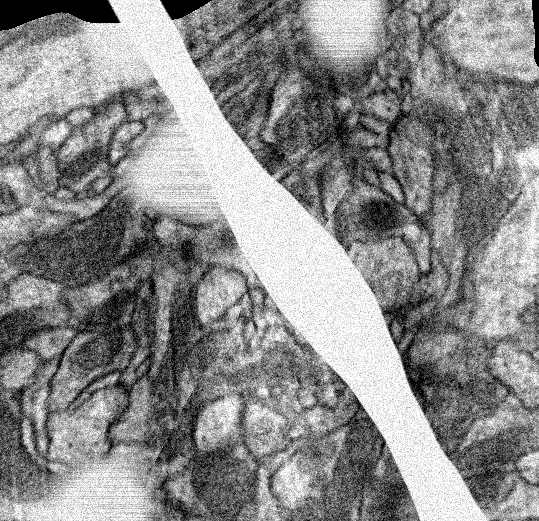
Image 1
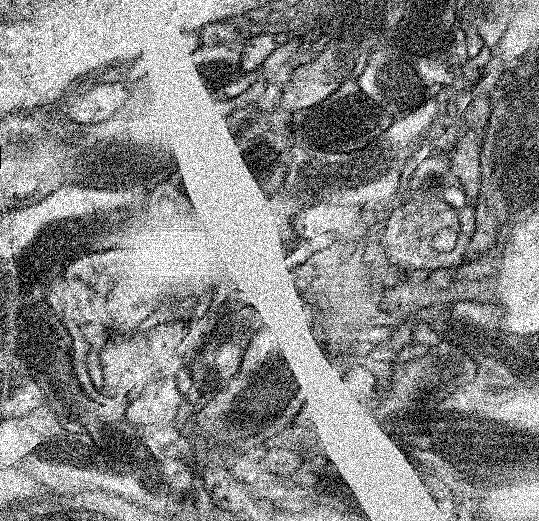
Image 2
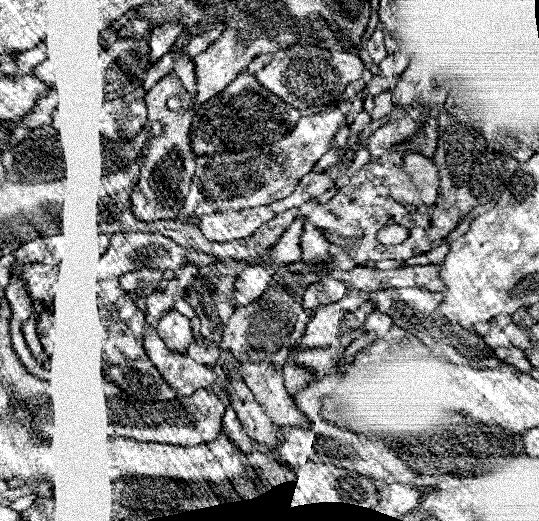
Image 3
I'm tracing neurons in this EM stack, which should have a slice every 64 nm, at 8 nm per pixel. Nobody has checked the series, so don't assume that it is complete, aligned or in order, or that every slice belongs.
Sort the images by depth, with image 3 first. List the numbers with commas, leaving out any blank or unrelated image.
3, 2, 1

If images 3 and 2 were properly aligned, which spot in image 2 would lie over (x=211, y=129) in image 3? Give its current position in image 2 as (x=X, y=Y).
(x=314, y=132)

